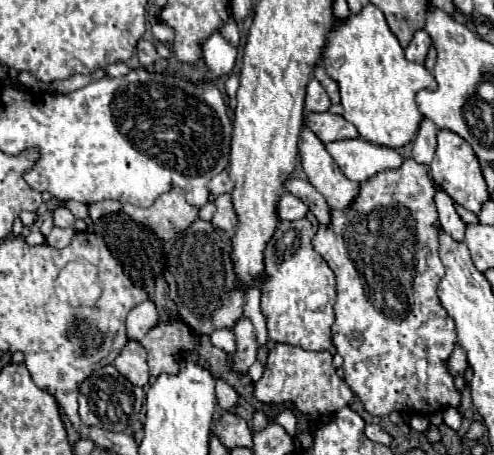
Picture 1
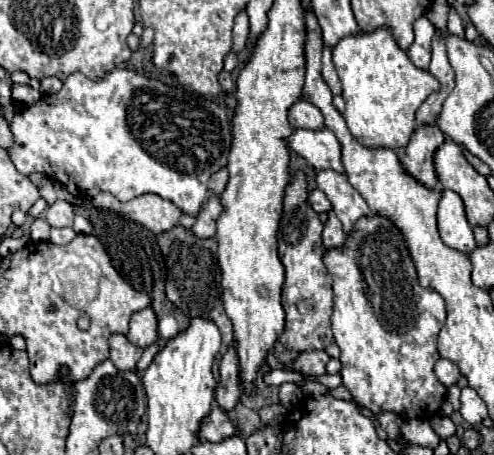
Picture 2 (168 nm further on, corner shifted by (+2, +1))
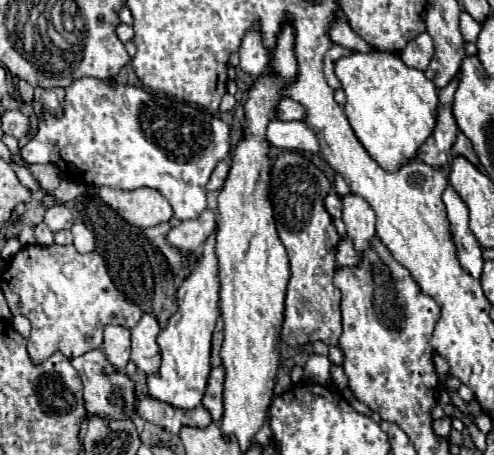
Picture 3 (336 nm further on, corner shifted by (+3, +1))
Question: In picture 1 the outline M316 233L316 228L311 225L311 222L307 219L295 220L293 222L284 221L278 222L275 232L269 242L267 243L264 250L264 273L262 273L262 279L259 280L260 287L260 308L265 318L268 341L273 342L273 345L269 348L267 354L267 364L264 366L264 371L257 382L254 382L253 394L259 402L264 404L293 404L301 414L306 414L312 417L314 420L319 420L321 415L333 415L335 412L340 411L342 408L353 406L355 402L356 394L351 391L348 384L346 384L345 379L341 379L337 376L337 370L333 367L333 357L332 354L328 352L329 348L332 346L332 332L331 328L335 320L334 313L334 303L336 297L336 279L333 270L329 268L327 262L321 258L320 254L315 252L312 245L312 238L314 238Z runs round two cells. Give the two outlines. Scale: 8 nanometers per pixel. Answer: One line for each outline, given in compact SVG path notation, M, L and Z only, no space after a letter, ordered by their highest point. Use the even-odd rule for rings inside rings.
M305 218L278 222L264 250L264 273L259 280L260 308L268 341L322 352L332 346L336 279L333 270L313 248L315 233L316 228Z
M273 343L261 379L254 382L253 394L264 404L293 404L301 414L316 421L321 415L333 415L342 408L353 406L356 394L351 391L345 379L337 376L333 357L328 351L313 352L299 346Z

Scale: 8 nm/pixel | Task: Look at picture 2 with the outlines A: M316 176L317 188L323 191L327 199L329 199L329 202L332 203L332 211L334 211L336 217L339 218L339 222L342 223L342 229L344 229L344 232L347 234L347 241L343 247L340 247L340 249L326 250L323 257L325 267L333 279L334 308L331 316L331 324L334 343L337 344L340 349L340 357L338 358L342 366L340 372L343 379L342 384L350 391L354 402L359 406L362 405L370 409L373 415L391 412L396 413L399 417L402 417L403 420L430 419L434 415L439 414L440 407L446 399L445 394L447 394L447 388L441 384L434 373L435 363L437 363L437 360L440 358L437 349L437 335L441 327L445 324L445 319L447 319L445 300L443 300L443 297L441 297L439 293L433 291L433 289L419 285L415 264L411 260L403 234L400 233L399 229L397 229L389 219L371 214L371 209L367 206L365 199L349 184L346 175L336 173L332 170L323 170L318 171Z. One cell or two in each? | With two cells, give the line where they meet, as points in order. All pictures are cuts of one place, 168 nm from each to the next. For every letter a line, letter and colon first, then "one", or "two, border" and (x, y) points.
A: two, border (372, 215), (360, 218), (354, 224), (353, 229), (347, 234)

